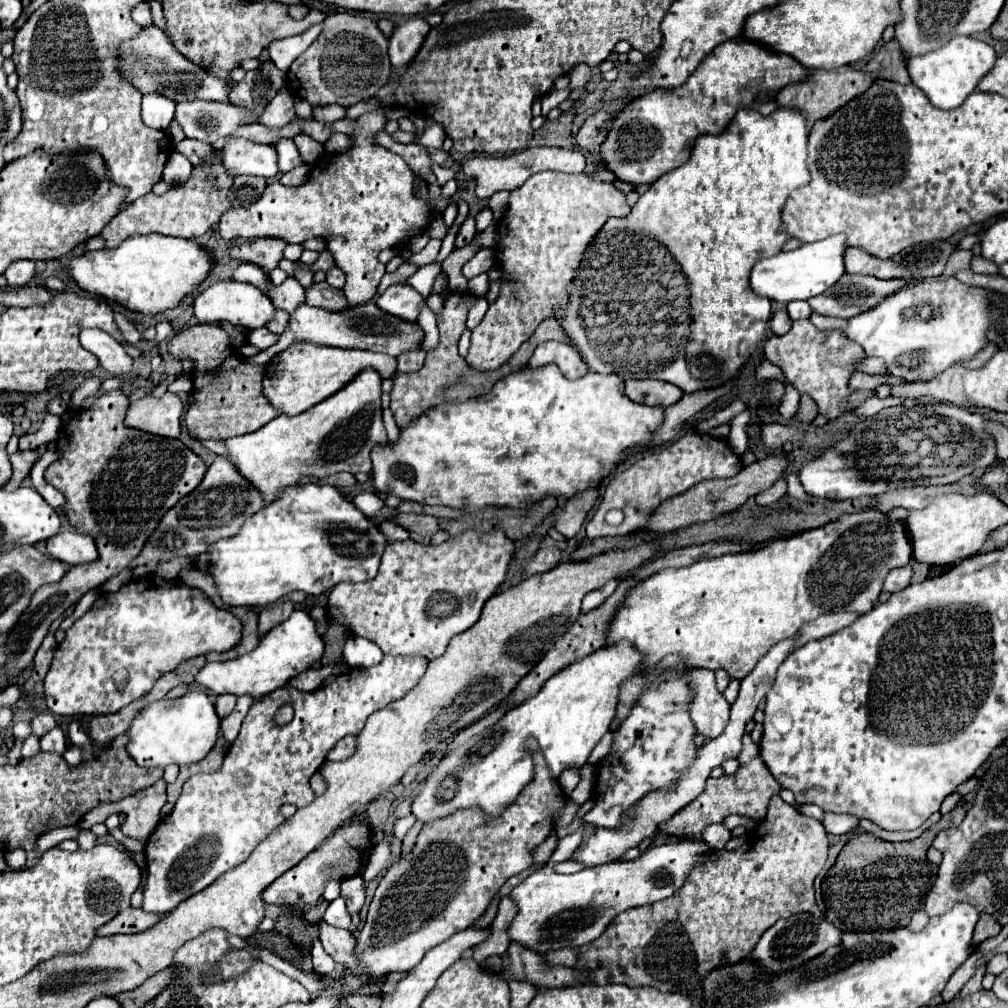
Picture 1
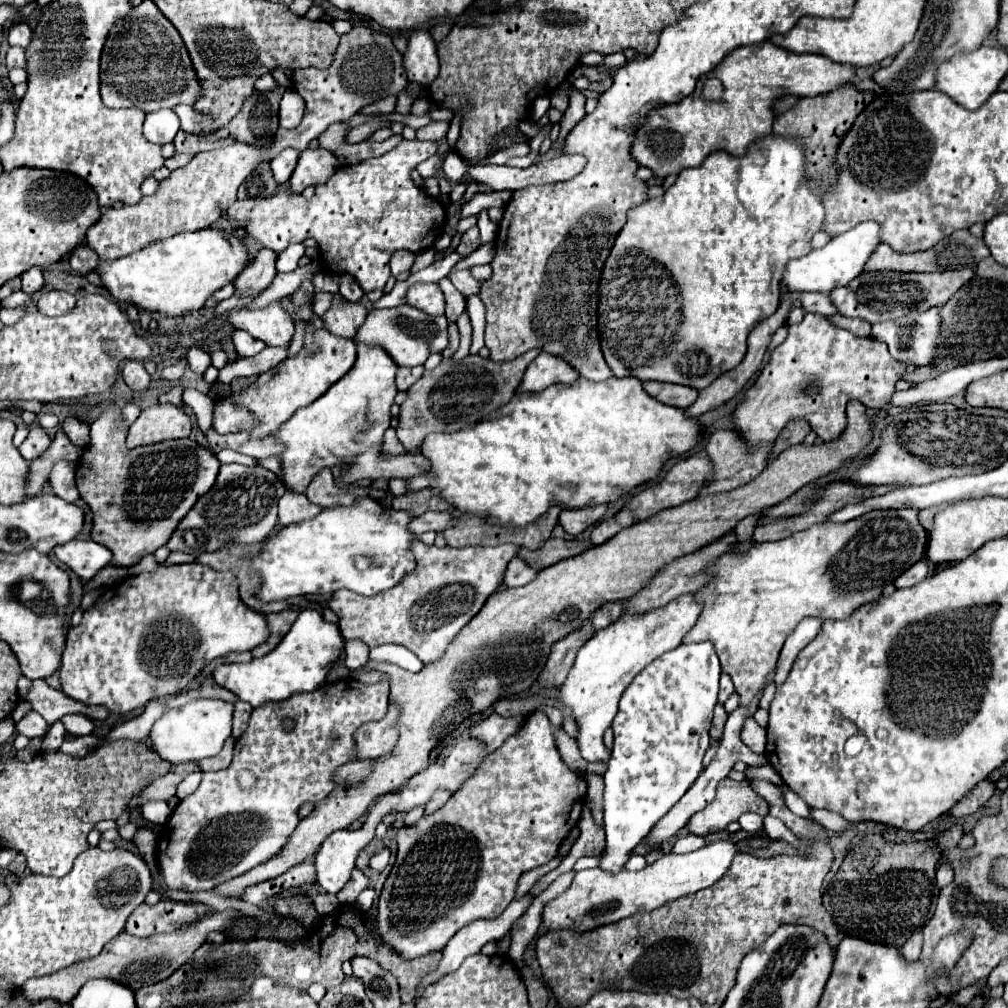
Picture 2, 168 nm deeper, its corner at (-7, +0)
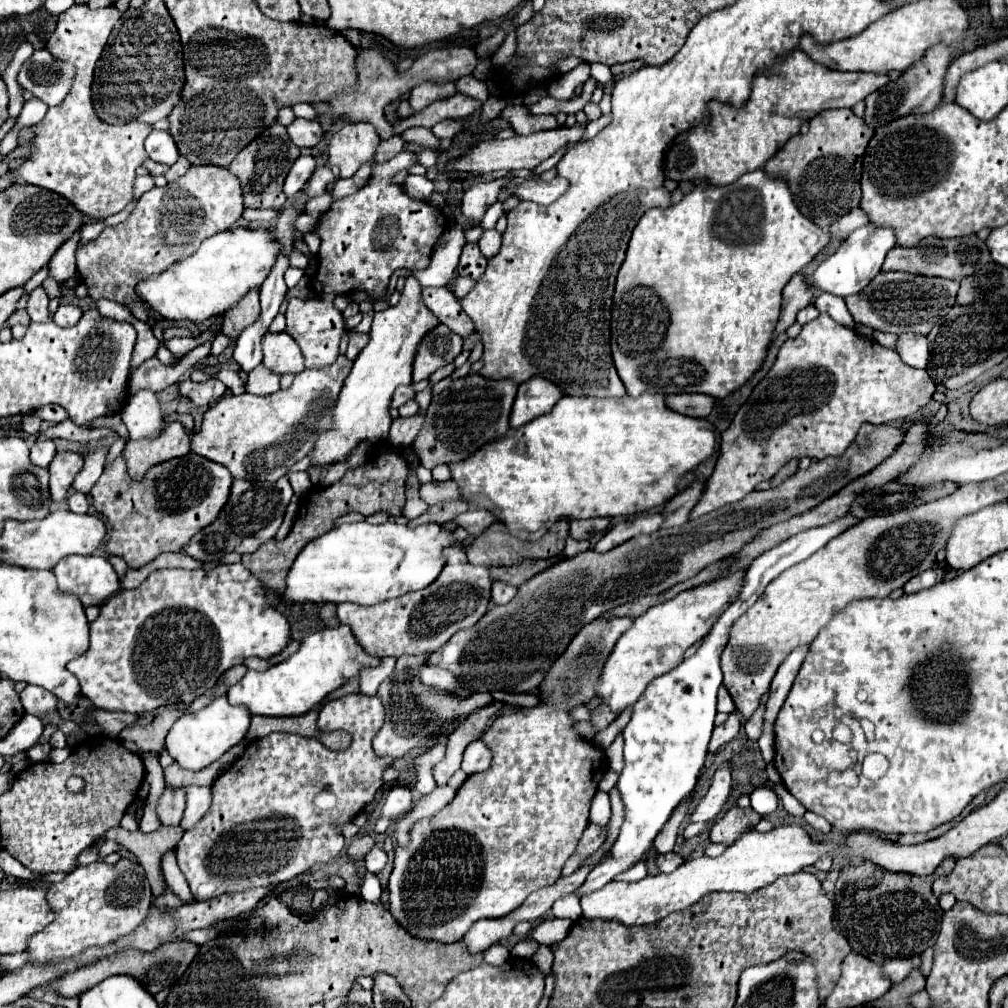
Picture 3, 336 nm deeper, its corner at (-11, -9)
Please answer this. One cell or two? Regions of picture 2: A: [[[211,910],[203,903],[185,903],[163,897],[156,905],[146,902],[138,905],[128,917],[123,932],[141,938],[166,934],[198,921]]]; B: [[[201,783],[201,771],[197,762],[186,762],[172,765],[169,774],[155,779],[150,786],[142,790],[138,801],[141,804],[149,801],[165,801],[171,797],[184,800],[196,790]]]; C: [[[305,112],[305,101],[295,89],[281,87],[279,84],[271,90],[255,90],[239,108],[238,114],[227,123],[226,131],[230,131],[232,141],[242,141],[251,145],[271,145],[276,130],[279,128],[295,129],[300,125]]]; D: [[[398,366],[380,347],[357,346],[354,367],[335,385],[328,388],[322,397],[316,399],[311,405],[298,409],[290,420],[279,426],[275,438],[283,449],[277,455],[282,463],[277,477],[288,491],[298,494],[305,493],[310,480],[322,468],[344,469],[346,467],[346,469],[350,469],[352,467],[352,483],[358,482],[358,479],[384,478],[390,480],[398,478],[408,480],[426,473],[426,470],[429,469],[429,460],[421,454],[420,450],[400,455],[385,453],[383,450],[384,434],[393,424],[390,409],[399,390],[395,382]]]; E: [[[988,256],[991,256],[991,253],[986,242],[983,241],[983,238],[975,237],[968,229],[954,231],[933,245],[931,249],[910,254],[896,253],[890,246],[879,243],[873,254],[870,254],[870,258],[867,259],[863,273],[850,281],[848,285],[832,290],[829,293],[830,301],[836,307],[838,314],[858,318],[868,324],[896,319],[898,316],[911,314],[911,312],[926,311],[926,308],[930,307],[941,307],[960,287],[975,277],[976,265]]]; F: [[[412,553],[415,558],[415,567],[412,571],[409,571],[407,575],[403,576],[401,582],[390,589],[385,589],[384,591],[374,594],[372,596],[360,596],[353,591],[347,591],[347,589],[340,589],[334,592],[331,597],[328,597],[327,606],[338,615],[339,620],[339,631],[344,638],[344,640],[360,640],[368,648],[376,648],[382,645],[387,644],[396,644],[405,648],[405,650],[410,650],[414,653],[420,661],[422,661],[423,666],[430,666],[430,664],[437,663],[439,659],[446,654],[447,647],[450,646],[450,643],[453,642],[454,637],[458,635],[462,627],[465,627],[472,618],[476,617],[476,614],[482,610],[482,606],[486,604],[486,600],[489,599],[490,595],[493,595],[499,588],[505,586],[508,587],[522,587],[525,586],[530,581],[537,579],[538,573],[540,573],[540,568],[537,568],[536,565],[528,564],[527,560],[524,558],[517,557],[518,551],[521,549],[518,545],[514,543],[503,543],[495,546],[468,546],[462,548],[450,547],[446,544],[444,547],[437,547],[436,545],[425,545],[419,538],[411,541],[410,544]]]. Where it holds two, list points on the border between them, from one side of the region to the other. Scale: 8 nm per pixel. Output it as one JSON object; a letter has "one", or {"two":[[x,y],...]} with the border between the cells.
{"A":"one","B":{"two":[[198,770],[189,772],[176,785],[176,794]]},"C":{"two":[[287,90],[281,95],[278,104],[277,118],[279,127]]},"D":"one","E":{"two":[[975,267],[963,266],[956,269],[930,272],[902,272],[895,270],[863,272]]},"F":{"two":[[516,557],[514,556],[507,563],[503,574],[504,584]]}}

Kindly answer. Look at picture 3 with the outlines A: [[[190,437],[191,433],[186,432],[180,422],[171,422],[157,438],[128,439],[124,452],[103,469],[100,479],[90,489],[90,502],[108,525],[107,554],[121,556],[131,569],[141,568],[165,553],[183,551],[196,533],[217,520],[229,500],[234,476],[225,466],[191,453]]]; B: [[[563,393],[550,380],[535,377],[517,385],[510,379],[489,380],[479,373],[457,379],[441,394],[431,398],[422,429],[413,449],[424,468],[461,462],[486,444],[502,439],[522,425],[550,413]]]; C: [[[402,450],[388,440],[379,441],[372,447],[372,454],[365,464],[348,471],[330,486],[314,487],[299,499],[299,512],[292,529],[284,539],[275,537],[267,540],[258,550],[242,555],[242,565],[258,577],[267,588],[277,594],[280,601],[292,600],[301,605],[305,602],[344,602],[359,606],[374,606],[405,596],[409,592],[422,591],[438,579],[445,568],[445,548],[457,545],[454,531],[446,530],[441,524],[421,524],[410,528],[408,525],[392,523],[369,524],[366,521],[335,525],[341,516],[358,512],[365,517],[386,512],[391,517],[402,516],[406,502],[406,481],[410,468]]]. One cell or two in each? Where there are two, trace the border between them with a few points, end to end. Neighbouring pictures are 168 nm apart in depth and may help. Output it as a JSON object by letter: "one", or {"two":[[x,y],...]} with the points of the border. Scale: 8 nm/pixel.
{"A":{"two":[[190,453],[152,466],[140,480],[133,480],[126,473],[125,462],[121,454]]},"B":{"two":[[518,385],[508,418],[508,428],[510,431]]},"C":{"two":[[335,526],[316,539],[312,539],[293,559],[285,579],[283,599]]}}

